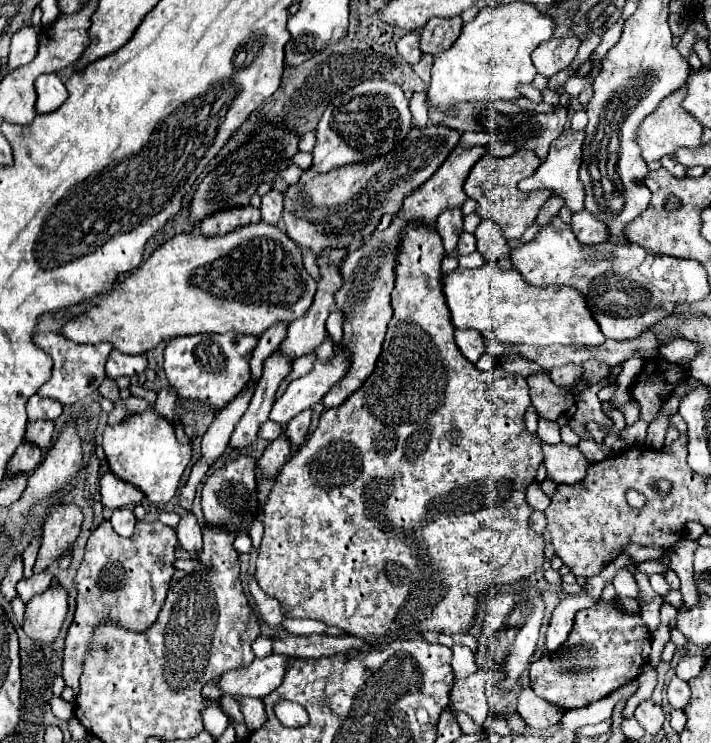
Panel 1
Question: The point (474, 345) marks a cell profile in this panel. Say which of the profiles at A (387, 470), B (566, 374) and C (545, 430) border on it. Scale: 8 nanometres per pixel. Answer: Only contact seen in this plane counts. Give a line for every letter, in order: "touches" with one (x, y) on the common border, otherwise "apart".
A: touches (460, 350)
B: apart
C: apart

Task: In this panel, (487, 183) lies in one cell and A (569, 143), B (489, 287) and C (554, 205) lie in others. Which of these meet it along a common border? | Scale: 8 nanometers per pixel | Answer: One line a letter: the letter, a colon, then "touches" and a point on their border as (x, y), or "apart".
A: touches (535, 189)
B: apart
C: touches (541, 207)

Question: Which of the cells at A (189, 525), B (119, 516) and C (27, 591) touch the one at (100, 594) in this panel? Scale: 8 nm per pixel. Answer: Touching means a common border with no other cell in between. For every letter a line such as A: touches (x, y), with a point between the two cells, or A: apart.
A: touches (177, 539)
B: touches (118, 533)
C: apart

